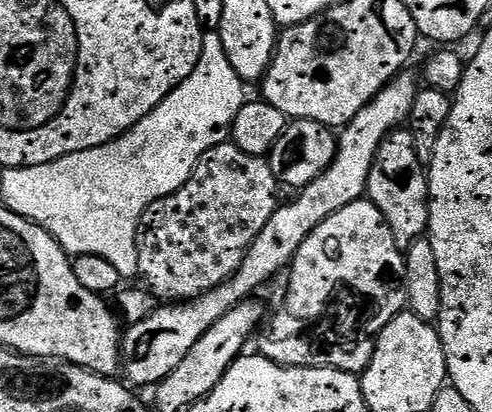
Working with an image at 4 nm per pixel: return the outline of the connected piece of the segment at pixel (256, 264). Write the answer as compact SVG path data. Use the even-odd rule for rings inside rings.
M404 71L398 77L394 77L348 125L342 126L341 132L337 137L335 159L330 168L324 171L313 183L309 183L304 189L298 190L292 196L295 198L288 205L287 202L280 204L279 209L273 215L273 219L269 219L269 223L265 223L265 231L261 231L261 235L257 235L257 239L249 247L241 267L228 281L213 287L213 291L209 291L200 297L195 297L192 301L162 304L150 316L146 317L144 321L134 322L128 328L131 329L128 333L126 330L121 339L121 369L124 374L127 372L128 378L126 377L126 380L132 386L148 385L148 387L154 387L160 381L164 381L170 373L177 371L177 367L185 359L185 355L189 355L189 351L193 351L193 347L201 339L201 335L205 335L205 331L212 329L217 323L217 319L221 319L226 315L234 305L239 305L241 302L248 300L252 295L258 294L255 292L270 277L277 276L282 269L284 272L291 262L295 260L301 243L305 243L305 239L309 239L309 235L313 235L313 231L317 231L317 227L321 227L321 223L325 223L325 219L329 219L329 215L337 215L337 211L341 211L341 207L349 207L349 203L364 200L367 184L369 183L369 175L373 171L373 163L377 159L377 151L381 147L381 143L390 133L396 132L402 126L399 125L402 121L404 124L410 118L415 100L419 98L421 92L420 82L418 80L415 82L409 74L410 72Z

